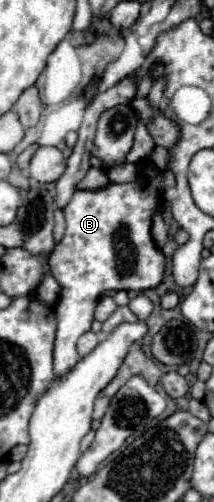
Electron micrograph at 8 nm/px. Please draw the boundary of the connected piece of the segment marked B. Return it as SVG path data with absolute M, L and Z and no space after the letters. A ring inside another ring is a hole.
M147 164L139 168L139 180L135 184L109 184L101 190L75 190L71 202L63 208L65 214L65 234L61 242L49 256L49 270L55 280L61 284L61 296L55 304L55 318L57 318L57 338L55 338L55 374L63 376L73 368L79 360L75 350L75 342L87 330L91 330L93 310L103 294L115 294L117 290L149 290L159 286L165 274L165 256L155 248L151 238L151 216L159 206L159 200L167 188L175 186L175 178L171 172L157 172Z

